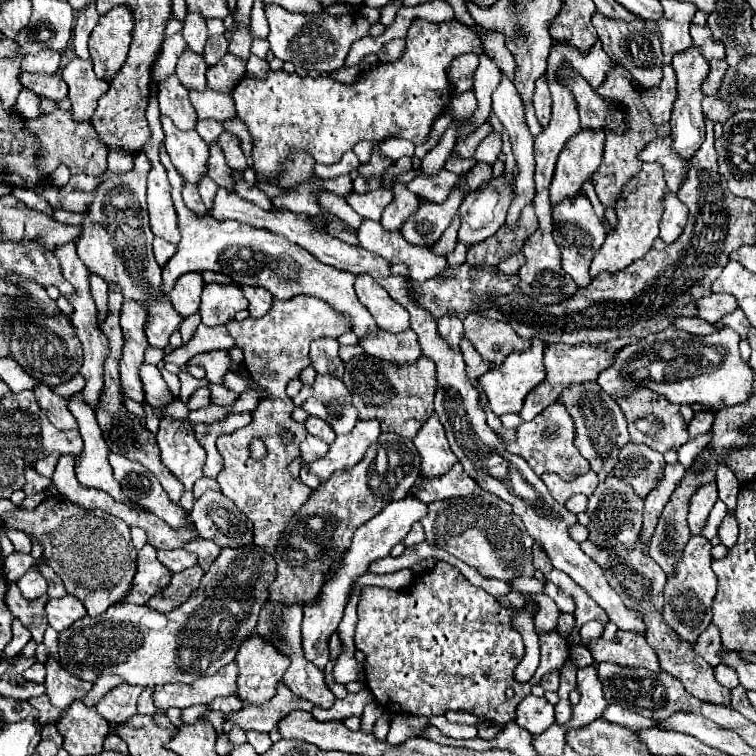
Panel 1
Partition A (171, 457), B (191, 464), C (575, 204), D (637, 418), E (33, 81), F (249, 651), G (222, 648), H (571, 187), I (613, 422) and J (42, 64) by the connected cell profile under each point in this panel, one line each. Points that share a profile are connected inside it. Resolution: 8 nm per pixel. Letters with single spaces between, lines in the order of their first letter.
A B
C
D
E
F
G
H
I
J

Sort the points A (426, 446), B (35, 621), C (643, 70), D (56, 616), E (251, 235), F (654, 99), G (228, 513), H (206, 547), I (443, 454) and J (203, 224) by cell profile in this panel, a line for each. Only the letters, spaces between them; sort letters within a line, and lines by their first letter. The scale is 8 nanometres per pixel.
A I
B
C
D
E J
F
G
H

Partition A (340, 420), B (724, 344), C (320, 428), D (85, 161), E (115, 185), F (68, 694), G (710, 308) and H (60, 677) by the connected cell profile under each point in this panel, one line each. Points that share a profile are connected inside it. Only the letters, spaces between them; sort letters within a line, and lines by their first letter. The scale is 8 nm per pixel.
A
B
C
D
E
F H
G

